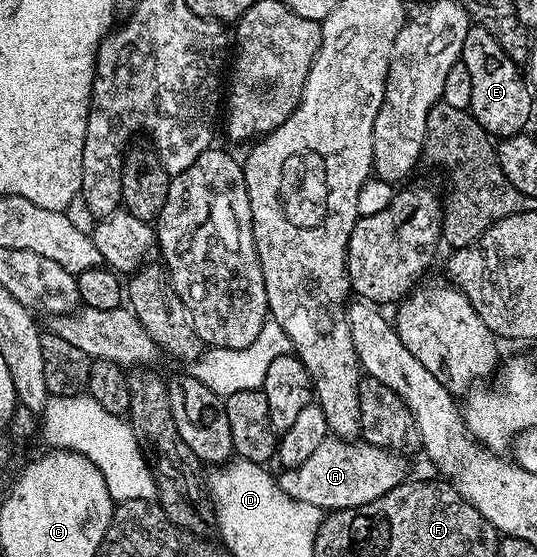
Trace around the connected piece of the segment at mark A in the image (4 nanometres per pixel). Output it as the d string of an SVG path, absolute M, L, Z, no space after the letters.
M327 435L323 442L316 447L312 455L296 470L282 471L277 474L278 486L293 497L296 501L303 501L314 505L320 511L333 511L336 509L351 509L364 503L372 503L388 491L399 488L403 484L401 452L381 445L369 445L361 439L347 439L345 437Z

